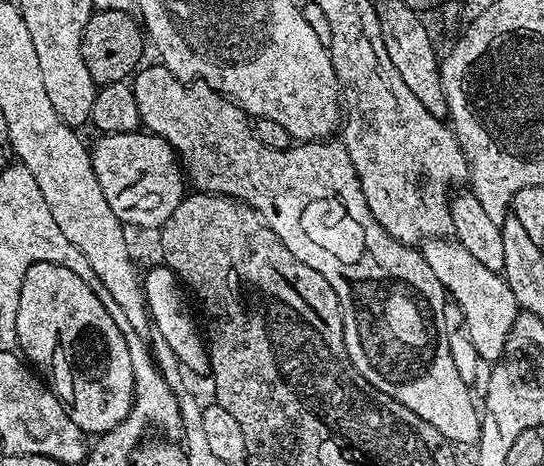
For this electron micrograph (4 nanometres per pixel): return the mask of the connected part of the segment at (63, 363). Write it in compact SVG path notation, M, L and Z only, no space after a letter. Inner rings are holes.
M36 262L24 274L24 286L20 286L20 306L16 310L17 351L41 375L47 385L58 395L66 408L68 418L87 434L101 434L120 426L130 416L134 406L134 374L132 354L128 354L128 342L120 334L120 326L112 322L112 314L104 310L104 302L96 298L92 286L72 274L68 266L52 262Z

